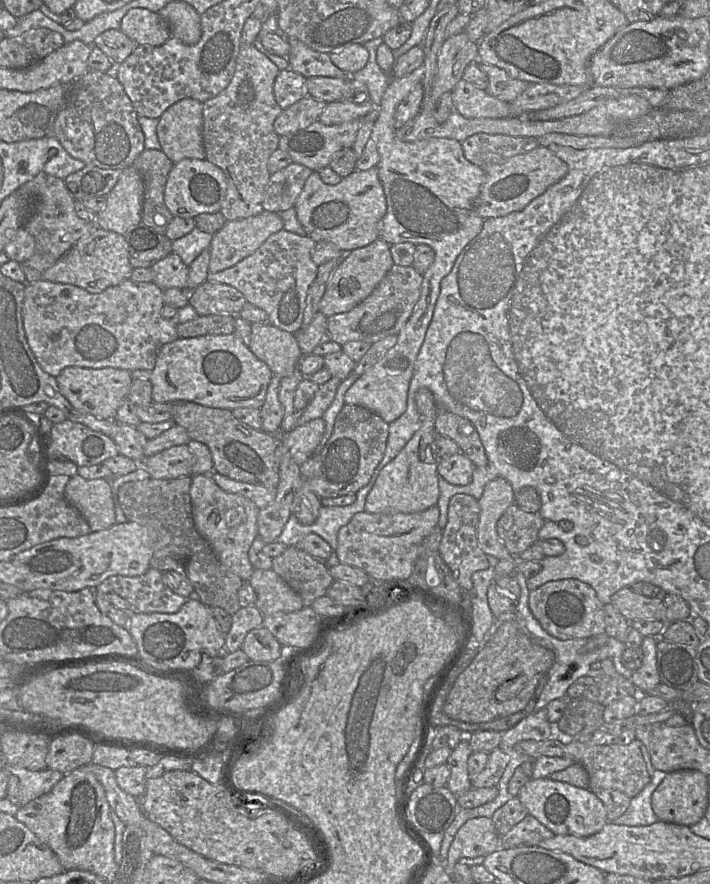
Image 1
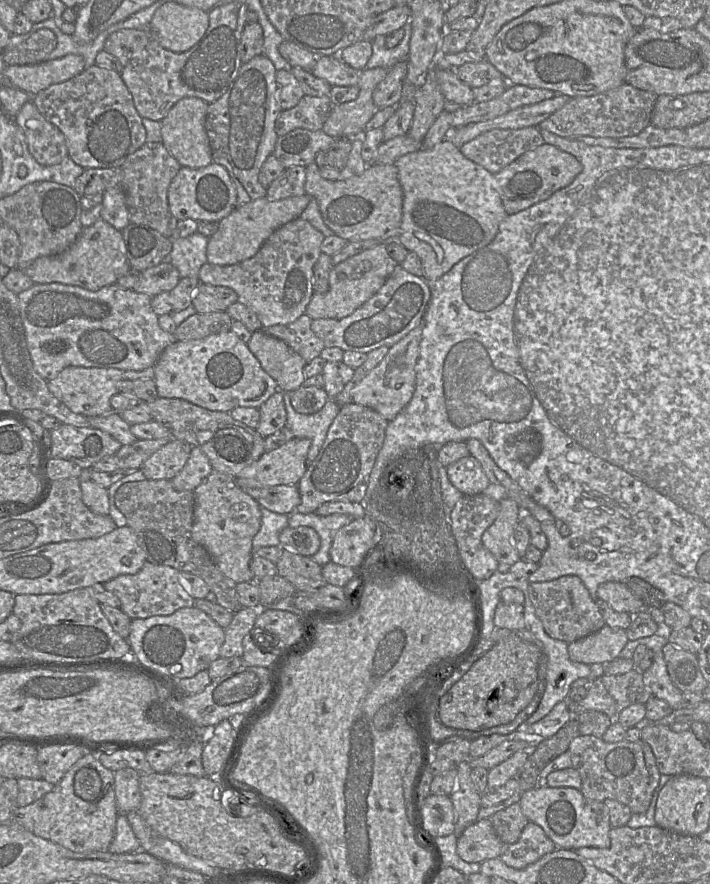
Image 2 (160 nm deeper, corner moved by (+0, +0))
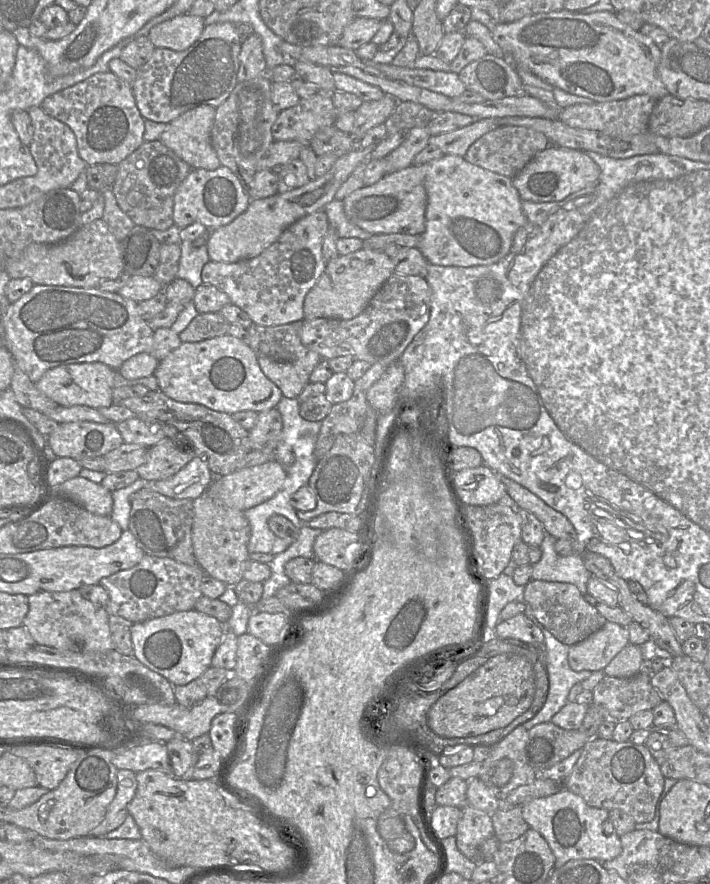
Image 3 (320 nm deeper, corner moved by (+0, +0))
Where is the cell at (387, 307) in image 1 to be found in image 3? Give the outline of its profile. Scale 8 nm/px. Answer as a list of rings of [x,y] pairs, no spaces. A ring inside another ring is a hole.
[[[394,273],[377,291],[366,309],[350,319],[316,318],[304,320],[302,343],[322,359],[351,356],[370,364],[390,365],[399,361],[407,346],[428,323],[431,312],[431,288],[426,278]]]

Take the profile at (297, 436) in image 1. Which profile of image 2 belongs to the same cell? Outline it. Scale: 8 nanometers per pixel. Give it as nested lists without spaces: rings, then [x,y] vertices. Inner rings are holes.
[[[294,437],[263,455],[235,478],[240,488],[264,488],[297,485],[307,470],[308,438]]]

